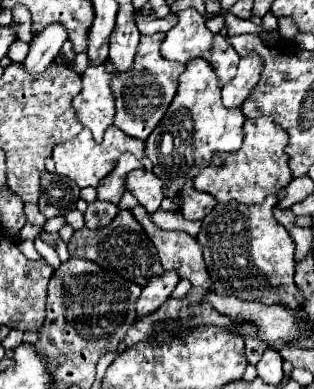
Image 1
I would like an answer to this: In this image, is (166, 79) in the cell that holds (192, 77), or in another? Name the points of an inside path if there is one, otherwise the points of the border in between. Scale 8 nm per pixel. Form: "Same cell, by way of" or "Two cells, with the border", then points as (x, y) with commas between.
Two cells, with the border (152, 132), (164, 118), (168, 107), (172, 104), (178, 90), (180, 75), (186, 70), (186, 64)

